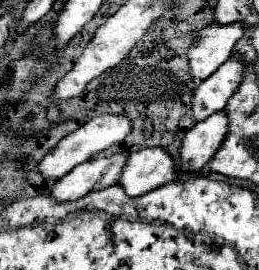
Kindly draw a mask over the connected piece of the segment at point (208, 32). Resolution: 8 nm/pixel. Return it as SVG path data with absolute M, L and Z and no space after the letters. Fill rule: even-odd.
M212 24L202 28L186 52L192 80L206 80L214 74L230 58L232 48L240 38L242 24Z

